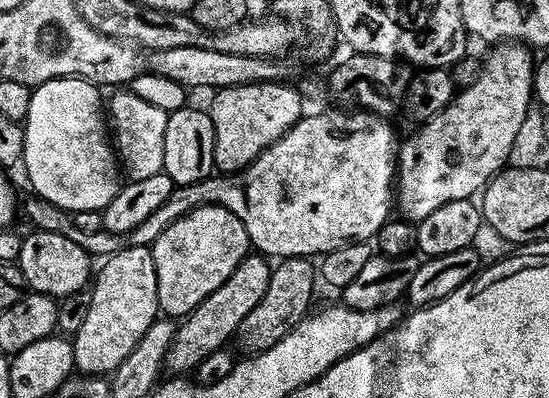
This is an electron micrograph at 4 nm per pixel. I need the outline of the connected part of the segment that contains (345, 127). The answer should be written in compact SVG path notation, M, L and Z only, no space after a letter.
M343 107L335 108L339 109L327 109L324 113L308 112L300 117L293 128L281 135L281 139L273 142L265 152L257 155L257 159L250 161L237 173L219 173L197 183L176 185L169 199L165 199L165 203L161 203L161 207L157 207L153 215L149 215L142 223L137 223L137 227L133 227L133 231L128 233L116 235L108 233L104 228L92 233L81 231L67 210L34 195L28 195L24 201L22 198L22 216L24 213L31 227L38 231L49 231L65 235L65 239L73 239L73 243L77 243L77 247L84 249L92 259L112 257L117 251L125 251L125 247L150 247L155 244L161 231L165 231L165 227L169 227L189 211L206 205L220 205L225 207L225 211L233 211L233 215L241 219L252 246L260 254L271 259L311 259L314 258L314 253L322 255L354 241L370 242L378 238L379 229L393 213L393 190L397 185L397 154L401 145L398 140L395 142L395 129L388 118L380 117L378 113L368 113L358 107L350 111Z

